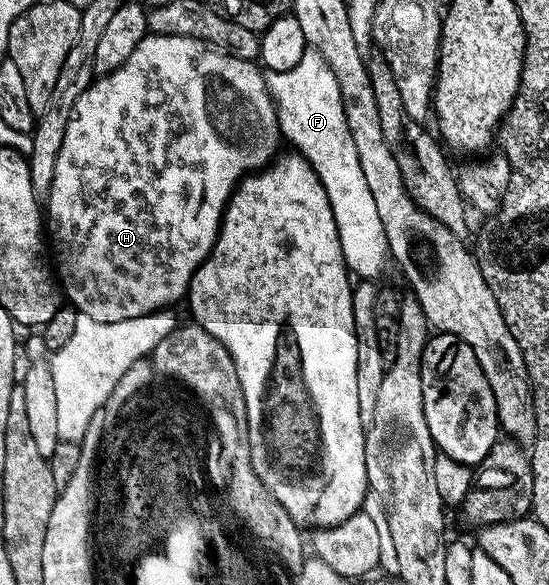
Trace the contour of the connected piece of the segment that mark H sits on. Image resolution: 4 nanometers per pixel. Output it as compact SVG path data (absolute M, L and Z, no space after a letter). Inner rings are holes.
M146 34L143 42L139 42L139 46L135 46L135 50L131 54L131 58L127 58L127 62L123 62L123 66L119 66L113 72L109 72L106 76L94 79L87 90L83 90L83 94L79 94L79 98L75 102L75 110L71 110L71 118L67 122L67 134L63 134L63 146L59 146L59 158L55 162L55 178L51 182L51 190L47 197L47 216L53 219L53 240L51 236L51 248L57 251L57 264L55 260L55 272L59 277L60 287L63 289L63 296L72 307L76 308L78 313L87 318L95 318L95 322L123 322L127 318L139 318L148 312L168 309L169 304L173 304L177 299L184 297L189 290L189 283L195 274L195 270L199 267L211 254L211 250L217 241L217 235L221 229L221 217L225 214L225 206L229 199L233 196L237 185L245 179L246 176L266 167L278 155L277 147L283 144L281 134L281 125L279 123L279 113L275 103L275 97L270 89L269 81L266 73L252 60L244 60L238 56L231 56L228 52L223 52L219 48L214 48L195 38L187 38L186 36L159 36L156 34Z

